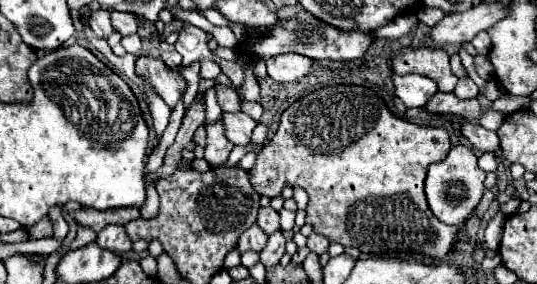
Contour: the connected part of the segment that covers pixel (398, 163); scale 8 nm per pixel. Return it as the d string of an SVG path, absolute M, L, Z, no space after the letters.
M338 85L338 87L318 89L318 91L302 97L300 101L292 103L284 111L276 135L272 137L272 141L268 145L262 147L262 151L258 153L256 165L250 169L250 181L252 181L254 189L260 195L266 195L266 197L274 197L274 191L282 191L284 185L302 187L308 193L308 197L310 197L310 203L308 203L308 209L306 209L306 223L312 225L314 231L320 233L320 235L324 235L330 243L340 243L344 247L356 247L364 255L382 257L382 259L384 257L400 257L400 255L426 255L426 257L432 257L432 259L442 259L454 247L456 229L452 229L452 225L444 225L442 221L436 221L436 217L428 209L426 199L424 199L424 177L426 177L428 165L442 161L448 155L448 151L450 151L450 139L448 139L448 131L444 127L420 127L420 125L408 123L404 119L394 117L388 111L386 103L376 93L372 93L370 89L356 87L356 85Z

